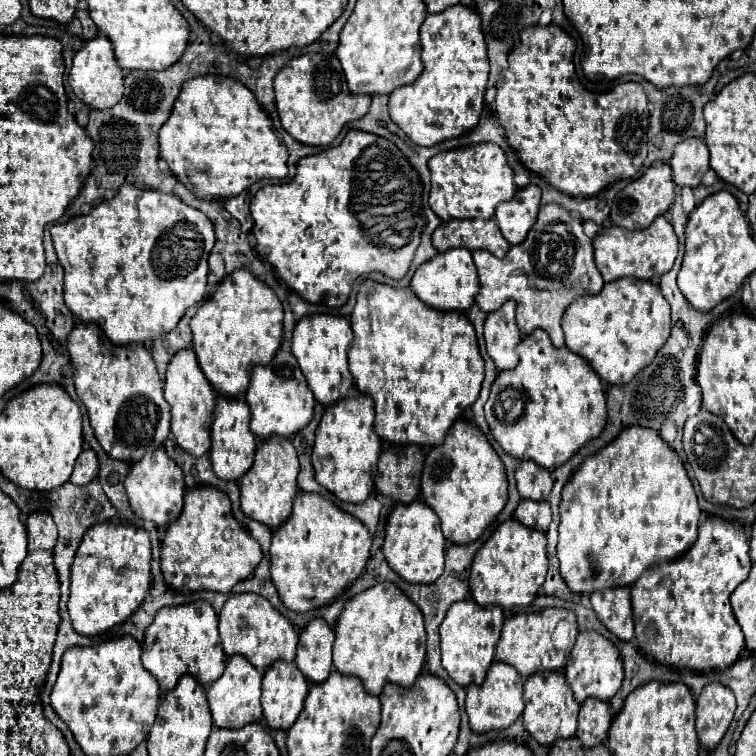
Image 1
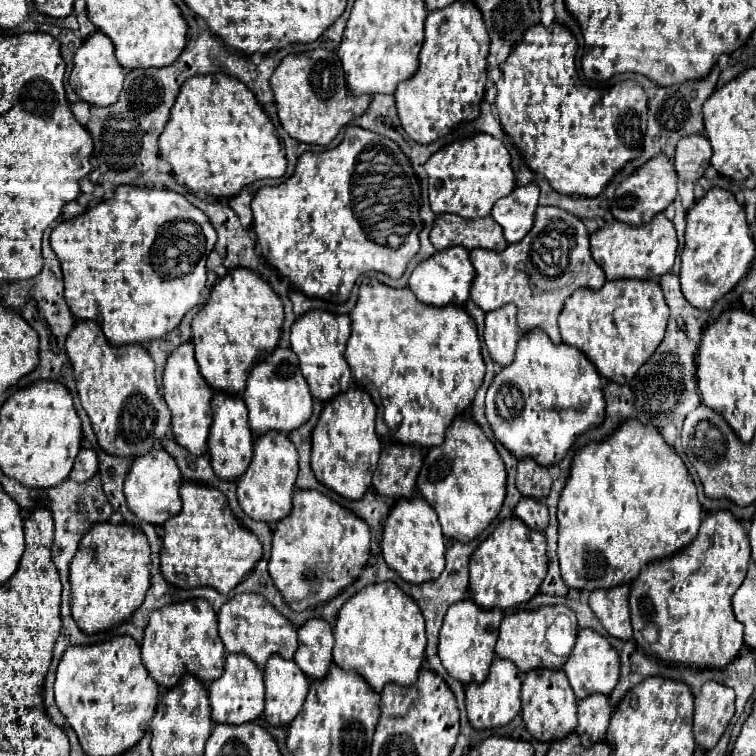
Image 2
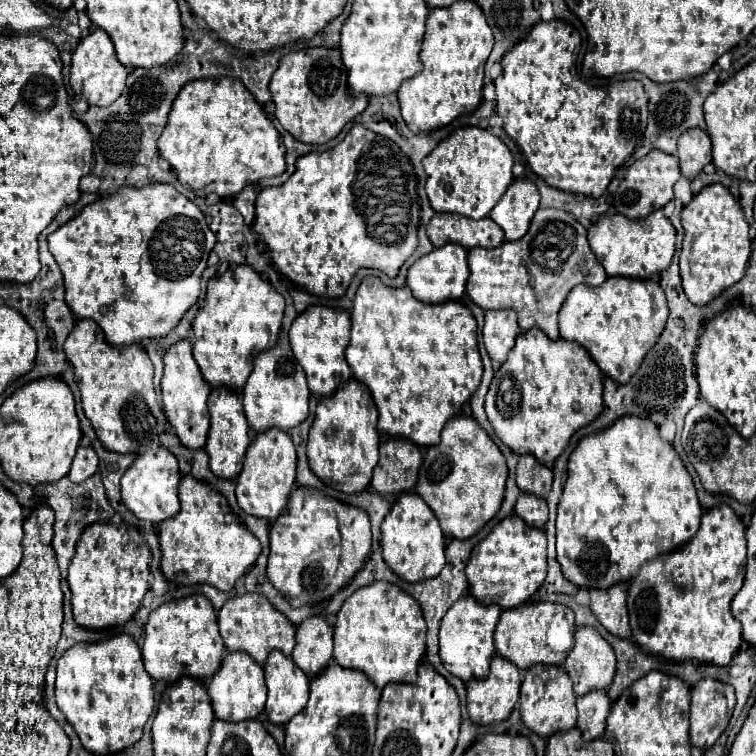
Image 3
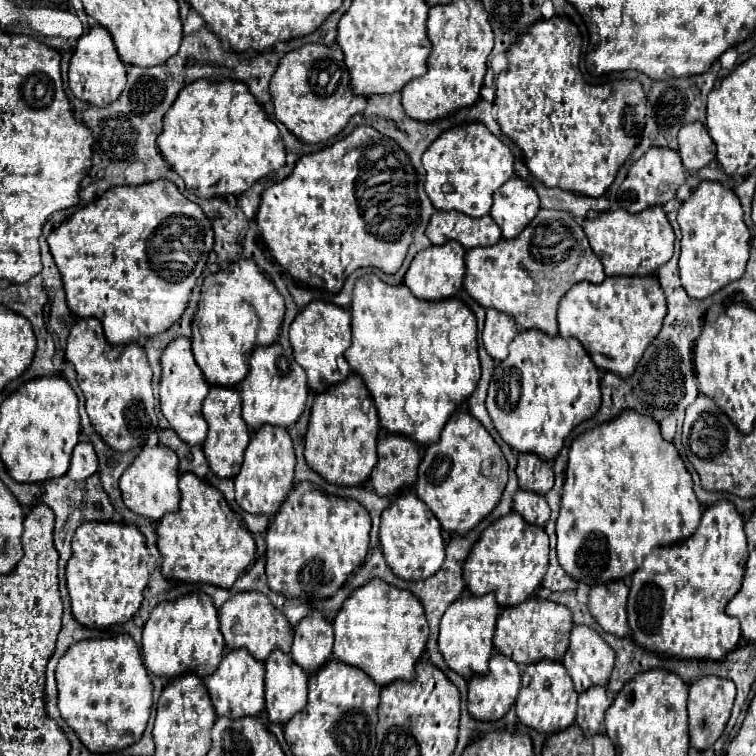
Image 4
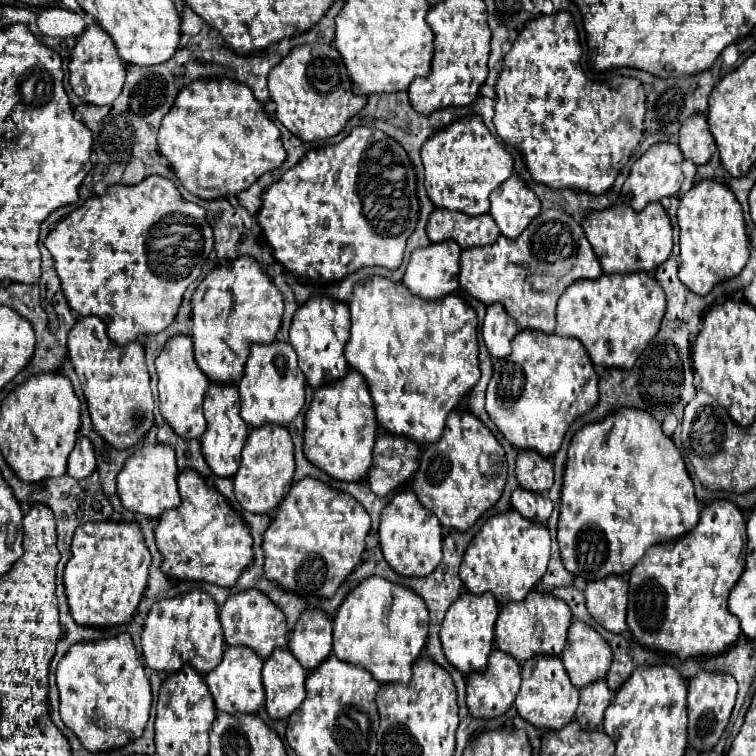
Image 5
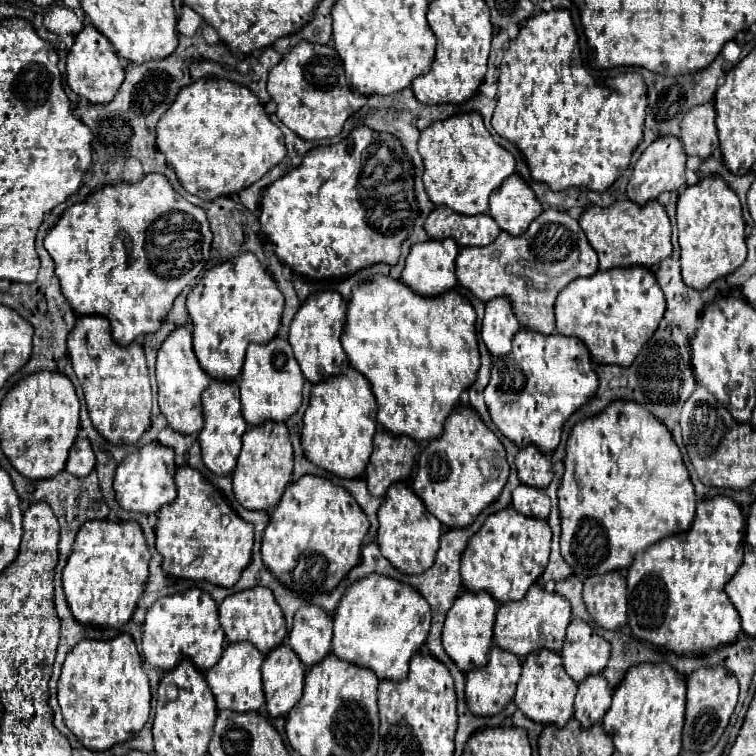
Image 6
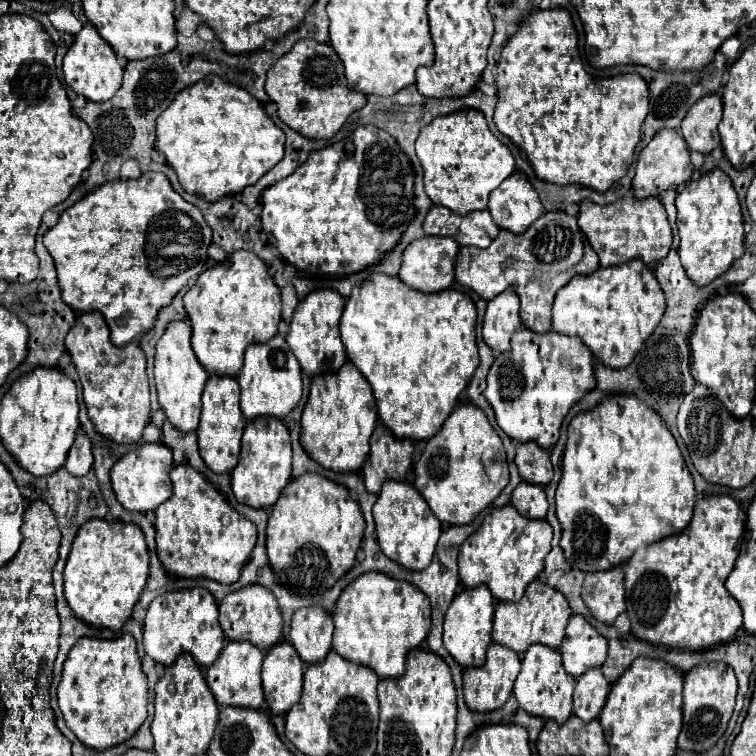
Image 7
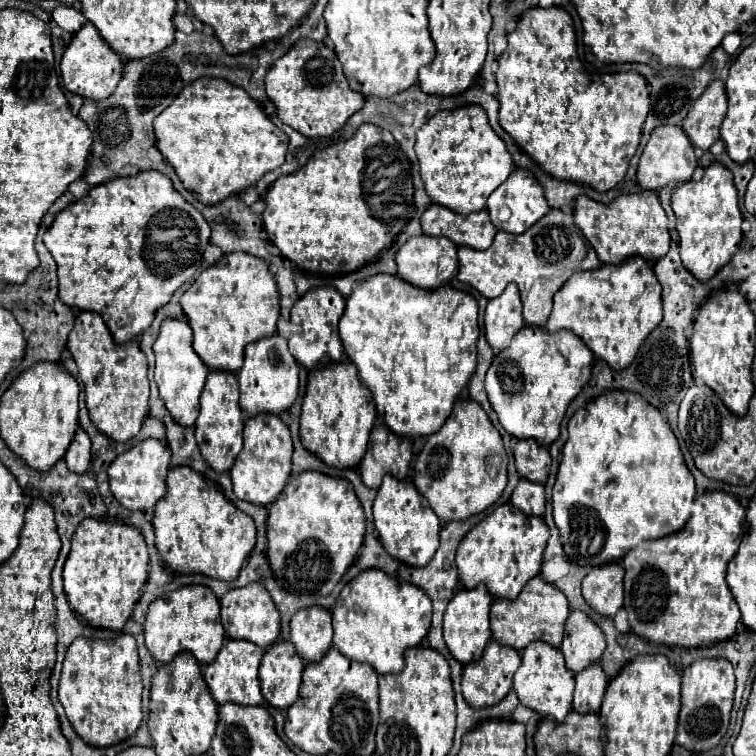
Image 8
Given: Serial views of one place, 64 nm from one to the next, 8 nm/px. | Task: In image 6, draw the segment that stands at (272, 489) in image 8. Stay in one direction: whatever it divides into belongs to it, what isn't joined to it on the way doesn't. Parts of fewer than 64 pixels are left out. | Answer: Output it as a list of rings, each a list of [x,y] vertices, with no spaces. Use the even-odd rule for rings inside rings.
[[[266,420],[264,424],[250,426],[242,436],[242,452],[232,472],[236,500],[248,510],[272,512],[290,480],[292,480],[292,444],[286,424]]]

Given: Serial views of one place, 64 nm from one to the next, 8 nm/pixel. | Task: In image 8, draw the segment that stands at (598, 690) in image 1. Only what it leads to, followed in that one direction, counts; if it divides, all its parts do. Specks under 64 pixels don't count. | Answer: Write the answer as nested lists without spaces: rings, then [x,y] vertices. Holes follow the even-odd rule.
[[[572,610],[568,620],[566,620],[566,632],[564,632],[564,642],[560,646],[566,666],[572,672],[580,672],[586,668],[586,664],[598,662],[602,652],[606,648],[606,638],[604,632],[586,616],[582,610]]]

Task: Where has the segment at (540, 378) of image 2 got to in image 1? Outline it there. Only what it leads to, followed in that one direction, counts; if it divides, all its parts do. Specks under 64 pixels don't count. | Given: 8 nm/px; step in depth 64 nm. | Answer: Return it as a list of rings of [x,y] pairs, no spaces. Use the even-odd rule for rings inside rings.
[[[534,330],[516,348],[518,366],[502,370],[484,406],[496,442],[518,460],[534,460],[542,468],[562,466],[586,440],[598,436],[606,424],[606,396],[602,380],[590,364],[572,350],[552,346],[544,330]]]

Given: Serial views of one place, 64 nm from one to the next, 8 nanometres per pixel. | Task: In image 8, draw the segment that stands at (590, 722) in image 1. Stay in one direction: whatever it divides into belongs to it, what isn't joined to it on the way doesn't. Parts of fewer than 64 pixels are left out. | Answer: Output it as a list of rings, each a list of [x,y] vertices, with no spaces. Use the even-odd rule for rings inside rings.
[[[598,662],[586,666],[576,674],[576,690],[574,690],[574,702],[572,708],[576,712],[598,712],[602,704],[602,696],[606,692],[608,678]]]

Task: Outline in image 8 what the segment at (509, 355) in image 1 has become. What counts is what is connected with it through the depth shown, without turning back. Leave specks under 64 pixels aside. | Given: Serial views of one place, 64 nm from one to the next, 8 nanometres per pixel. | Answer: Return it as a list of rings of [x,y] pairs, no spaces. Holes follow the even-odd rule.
[[[508,284],[500,296],[488,300],[486,316],[484,316],[486,340],[492,348],[502,350],[510,346],[512,336],[522,326],[524,326],[524,318],[522,318],[520,292],[514,284]]]

